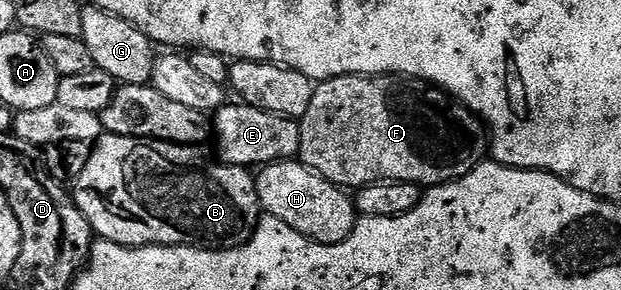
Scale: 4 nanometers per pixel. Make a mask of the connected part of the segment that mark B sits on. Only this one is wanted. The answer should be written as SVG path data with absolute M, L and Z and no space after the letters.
M102 133L96 142L92 143L90 159L87 166L72 187L73 201L77 203L79 212L89 222L94 235L98 239L114 242L120 246L200 246L203 250L230 250L232 246L242 246L249 242L251 236L257 231L257 224L263 217L263 211L259 204L259 192L257 191L257 179L252 169L243 166L229 166L216 157L208 158L200 145L180 146L177 142L163 142L160 138L132 138L131 136L119 136L118 134Z

